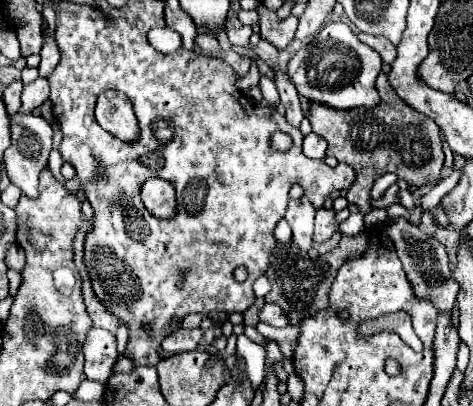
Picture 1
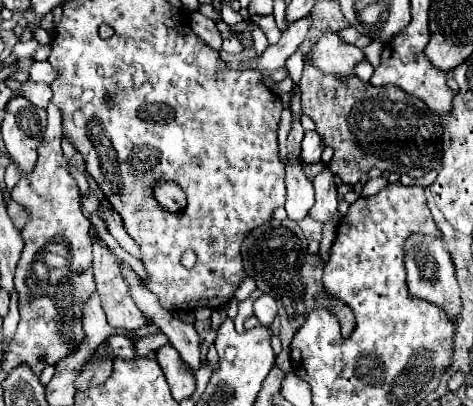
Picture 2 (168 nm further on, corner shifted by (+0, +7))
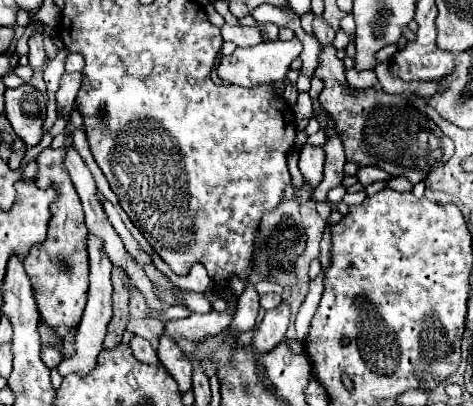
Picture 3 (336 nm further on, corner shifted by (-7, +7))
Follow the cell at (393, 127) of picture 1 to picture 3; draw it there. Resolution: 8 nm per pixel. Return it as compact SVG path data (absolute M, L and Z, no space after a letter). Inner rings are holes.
M315 15L313 35L323 45L315 75L325 81L325 89L319 95L319 103L335 119L337 131L343 137L347 161L355 161L361 167L375 165L393 177L405 177L413 185L425 181L425 177L439 165L447 163L453 155L453 141L433 123L429 117L407 105L405 97L389 95L383 89L351 89L345 81L343 61L337 59L337 51L331 45L335 29Z

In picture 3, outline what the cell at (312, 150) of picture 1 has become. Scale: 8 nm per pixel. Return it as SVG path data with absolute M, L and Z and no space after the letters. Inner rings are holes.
M305 145L301 149L299 169L305 177L305 183L311 185L311 193L313 193L313 189L323 179L323 149L319 149L315 145Z

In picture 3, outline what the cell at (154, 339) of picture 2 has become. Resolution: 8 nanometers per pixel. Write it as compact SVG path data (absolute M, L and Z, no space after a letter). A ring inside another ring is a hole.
M231 301L229 307L221 313L217 311L209 311L205 315L199 313L191 313L185 319L177 319L177 321L167 321L167 327L163 331L163 335L179 341L179 339L187 339L187 341L201 341L205 337L213 337L217 333L221 333L235 315L235 307L237 301Z

